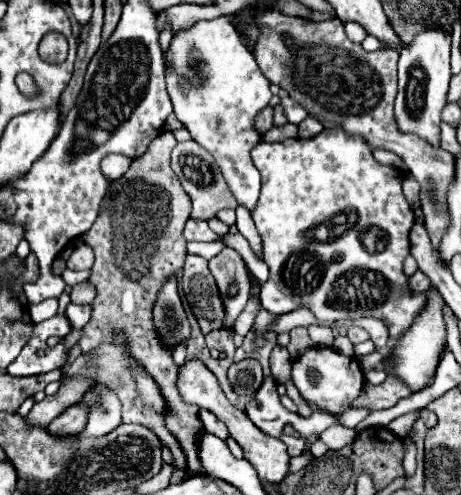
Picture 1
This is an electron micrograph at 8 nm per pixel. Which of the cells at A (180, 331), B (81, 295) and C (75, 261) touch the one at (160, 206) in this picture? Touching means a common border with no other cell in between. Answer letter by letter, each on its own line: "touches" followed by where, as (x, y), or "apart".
A: touches (152, 314)
B: touches (95, 291)
C: touches (93, 253)

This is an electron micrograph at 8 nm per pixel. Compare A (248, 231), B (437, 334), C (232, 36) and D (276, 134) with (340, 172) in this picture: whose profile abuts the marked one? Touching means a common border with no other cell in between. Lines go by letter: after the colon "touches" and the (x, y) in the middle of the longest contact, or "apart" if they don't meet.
A: touches (257, 234)
B: touches (415, 318)
C: touches (258, 171)
D: touches (277, 141)

